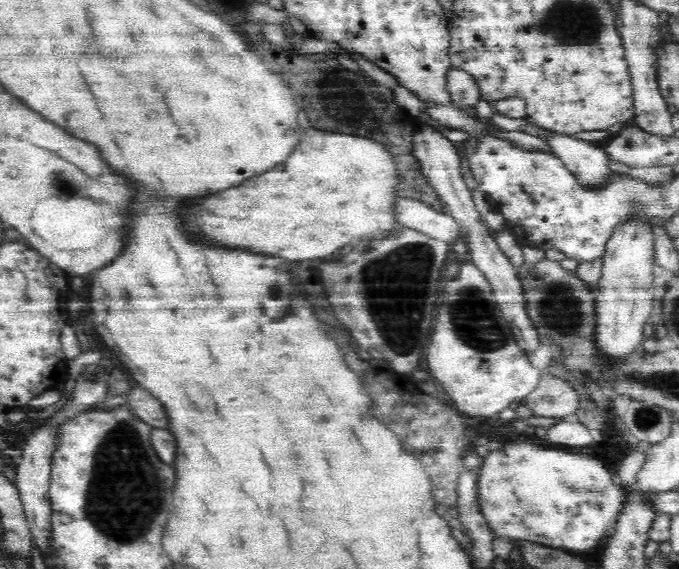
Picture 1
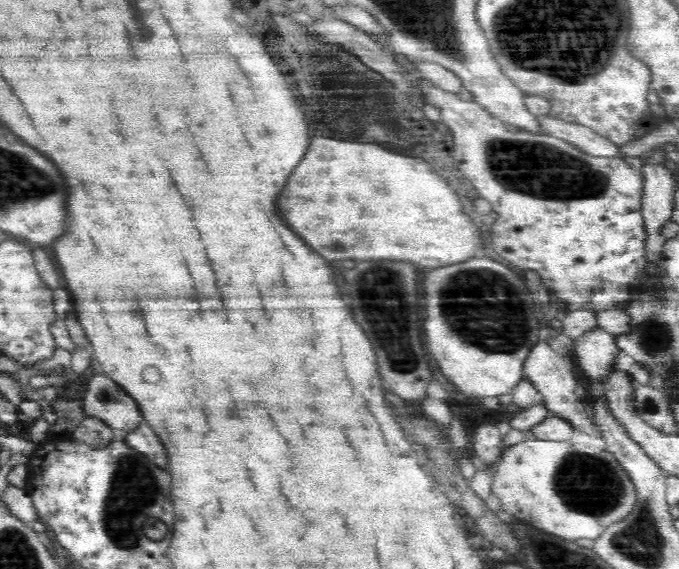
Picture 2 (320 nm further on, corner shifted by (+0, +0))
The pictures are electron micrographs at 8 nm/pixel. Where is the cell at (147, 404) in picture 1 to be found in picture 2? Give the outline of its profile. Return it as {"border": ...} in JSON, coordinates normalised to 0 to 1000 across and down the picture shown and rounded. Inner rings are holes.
{"border":[[[137,659],[124,692],[125,728],[149,735],[174,763],[194,761],[212,742],[200,703],[162,664]]]}

